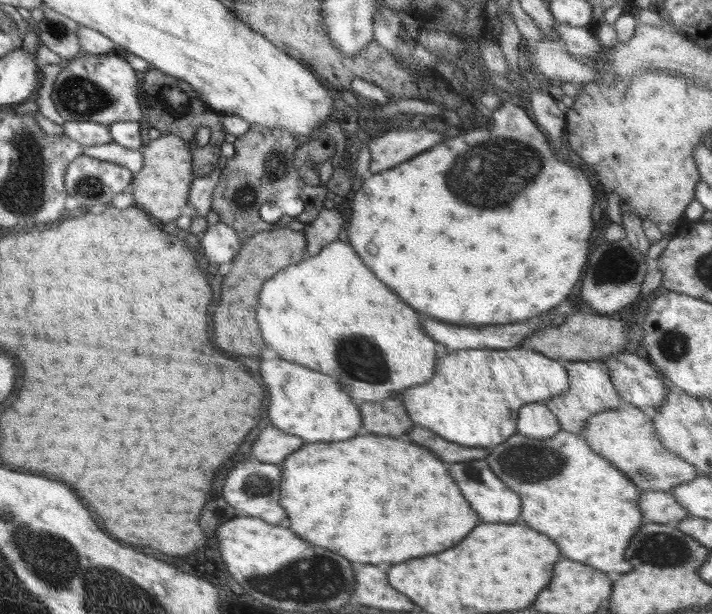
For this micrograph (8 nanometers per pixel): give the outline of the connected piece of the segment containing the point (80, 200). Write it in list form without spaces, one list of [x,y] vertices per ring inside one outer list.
[[[82,154],[76,157],[66,168],[65,180],[63,183],[68,193],[66,208],[67,210],[74,210],[74,212],[76,212],[76,206],[86,206],[87,211],[88,206],[93,206],[95,209],[102,208],[107,202],[111,202],[114,196],[120,194],[120,192],[124,192],[124,189],[132,183],[134,176],[135,173],[118,163],[98,160],[97,158]]]

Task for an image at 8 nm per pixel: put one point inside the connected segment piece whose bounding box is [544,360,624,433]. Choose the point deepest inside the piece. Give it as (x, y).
(591, 390)

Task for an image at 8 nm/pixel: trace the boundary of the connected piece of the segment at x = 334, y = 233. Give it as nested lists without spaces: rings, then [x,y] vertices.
[[[323,208],[316,220],[306,223],[303,229],[306,237],[306,256],[315,257],[319,250],[338,239],[343,226],[344,216],[340,212]]]

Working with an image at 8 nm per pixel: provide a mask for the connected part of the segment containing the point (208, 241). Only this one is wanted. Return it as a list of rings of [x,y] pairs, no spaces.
[[[222,221],[208,226],[207,230],[200,235],[200,243],[201,246],[204,246],[206,258],[211,263],[215,262],[219,265],[232,261],[243,244],[236,229]]]

